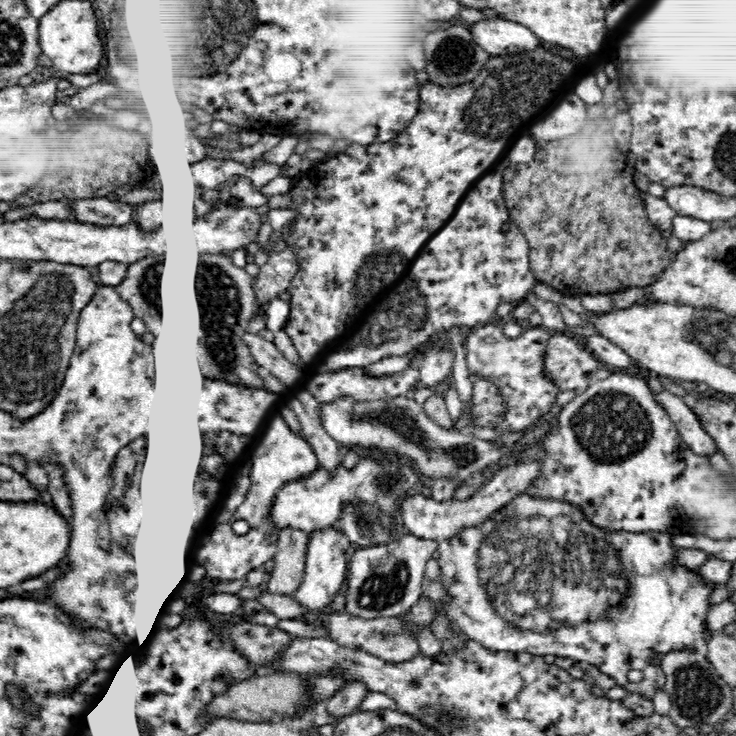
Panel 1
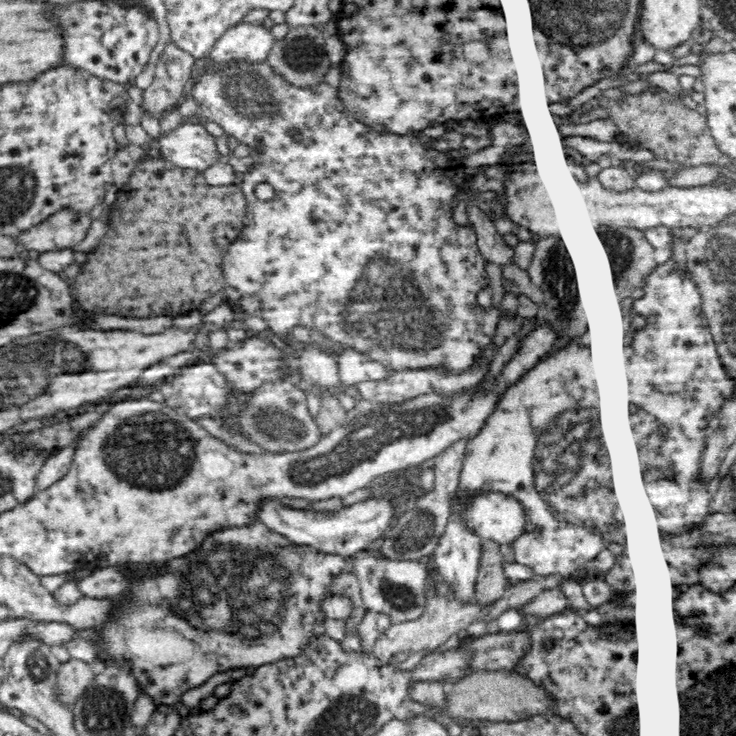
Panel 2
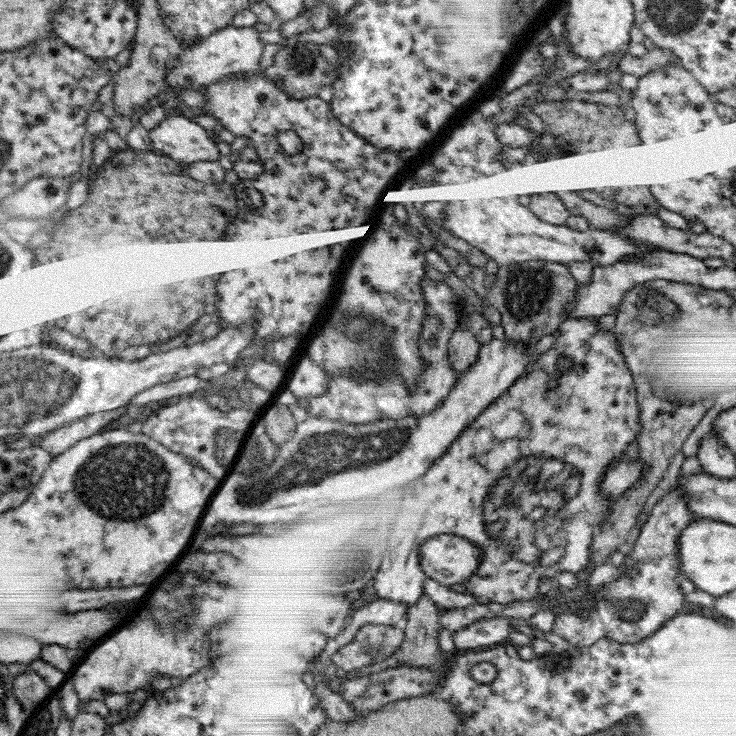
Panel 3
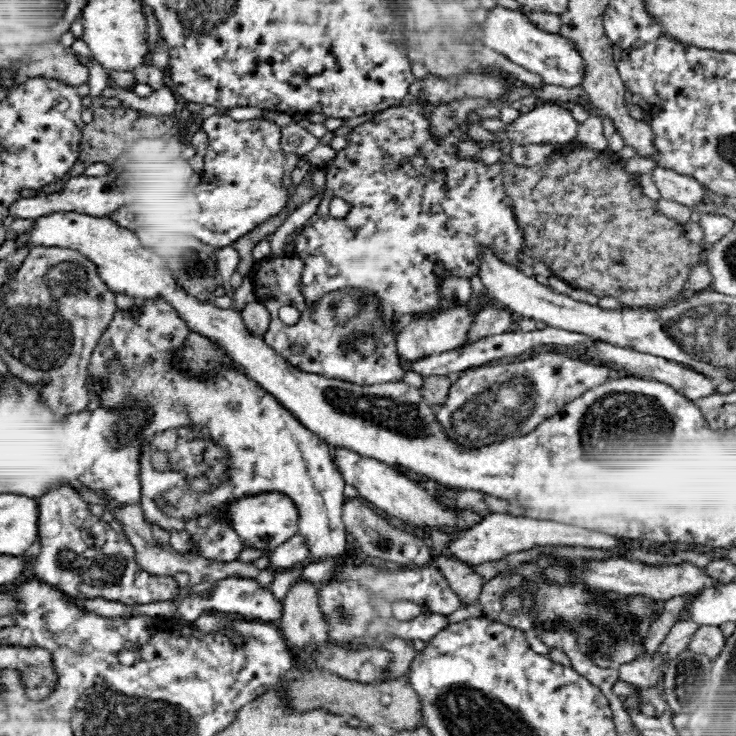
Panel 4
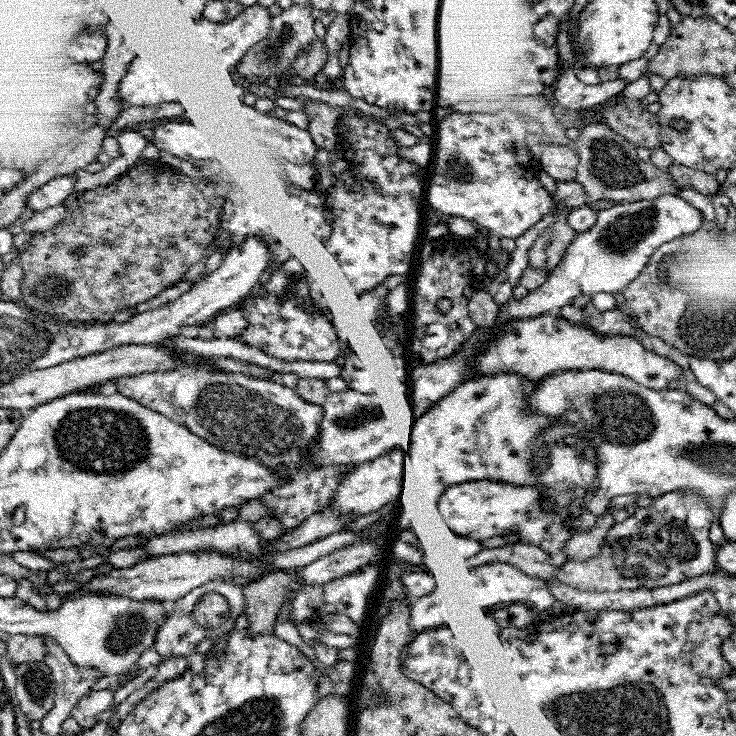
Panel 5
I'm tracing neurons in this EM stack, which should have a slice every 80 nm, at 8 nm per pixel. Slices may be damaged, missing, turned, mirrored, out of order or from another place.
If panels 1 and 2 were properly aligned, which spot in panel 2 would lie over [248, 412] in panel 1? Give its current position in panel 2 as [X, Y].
[557, 385]

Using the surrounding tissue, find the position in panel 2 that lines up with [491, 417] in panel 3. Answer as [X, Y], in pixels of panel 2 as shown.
[540, 377]

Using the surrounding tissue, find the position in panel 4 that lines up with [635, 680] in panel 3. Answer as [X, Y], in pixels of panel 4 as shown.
[92, 641]

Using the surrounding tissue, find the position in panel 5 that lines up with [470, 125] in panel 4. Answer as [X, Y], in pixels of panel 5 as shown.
[290, 119]

